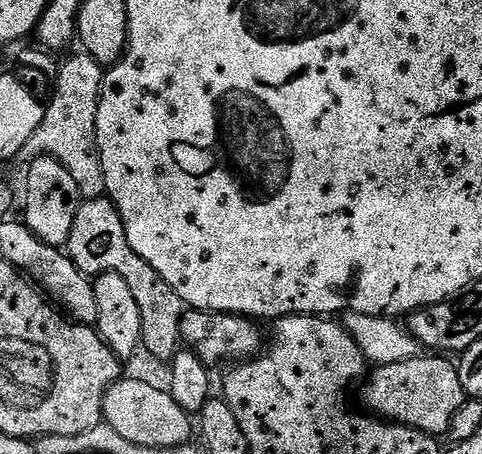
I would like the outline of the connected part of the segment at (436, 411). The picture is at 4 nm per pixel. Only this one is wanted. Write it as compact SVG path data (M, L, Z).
M416 357L409 361L397 361L395 365L385 365L384 367L375 367L374 370L366 376L365 384L367 388L363 391L363 399L367 402L366 410L374 413L393 423L404 423L407 427L412 427L418 431L424 431L427 435L436 437L446 436L449 425L453 421L453 413L461 409L465 402L459 368L454 362L451 363L447 357L427 357L423 359Z

